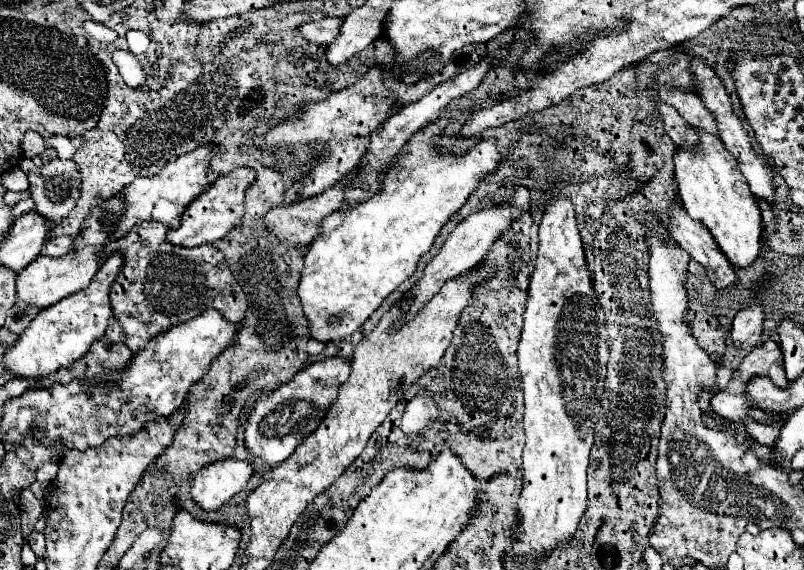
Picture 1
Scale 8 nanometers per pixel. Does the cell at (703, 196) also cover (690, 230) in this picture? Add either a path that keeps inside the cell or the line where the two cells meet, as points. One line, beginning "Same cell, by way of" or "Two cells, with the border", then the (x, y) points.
Two cells, with the border (680, 202), (685, 211), (691, 216), (691, 219), (699, 221), (699, 223), (703, 222), (703, 225), (706, 225), (707, 229), (711, 232)

